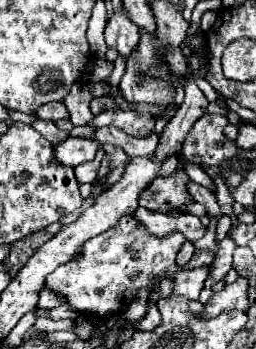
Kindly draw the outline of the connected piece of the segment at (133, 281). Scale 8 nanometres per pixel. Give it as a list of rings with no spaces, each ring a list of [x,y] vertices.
[[[133,216],[121,218],[113,230],[107,230],[105,234],[99,234],[97,238],[85,242],[81,258],[53,270],[53,274],[49,274],[45,280],[45,286],[67,298],[71,308],[79,314],[93,316],[97,320],[105,320],[111,314],[123,312],[123,308],[129,306],[143,288],[151,286],[155,278],[171,278],[175,296],[199,300],[199,292],[203,290],[203,282],[209,276],[209,268],[187,270],[177,266],[175,256],[183,240],[185,236],[181,232],[157,238],[145,228],[139,228]]]

